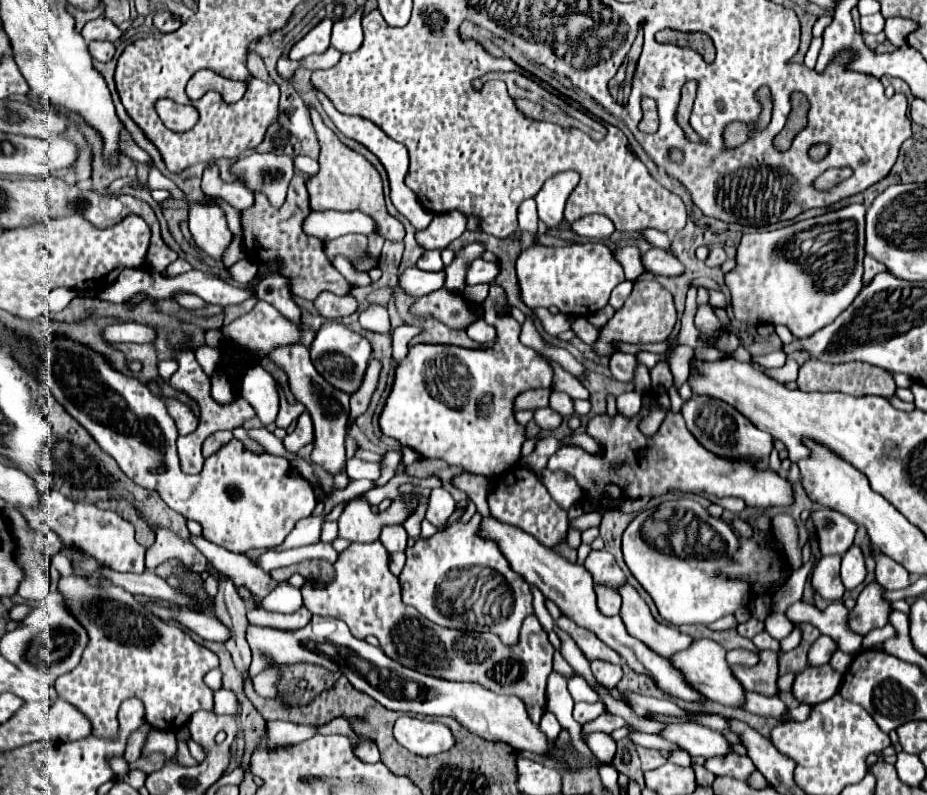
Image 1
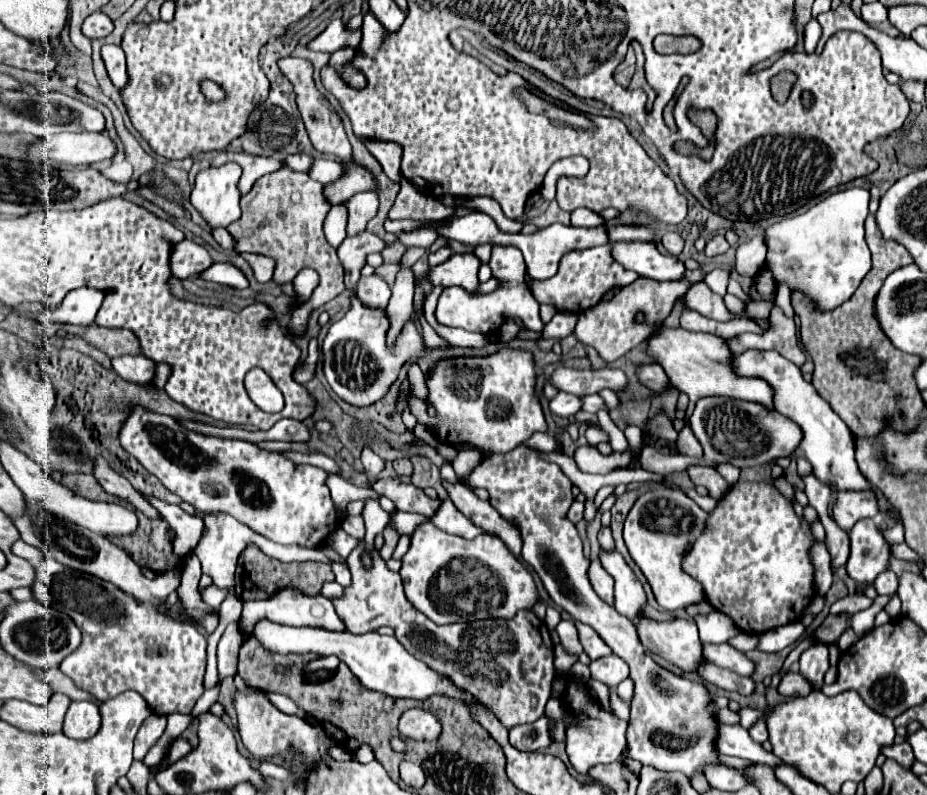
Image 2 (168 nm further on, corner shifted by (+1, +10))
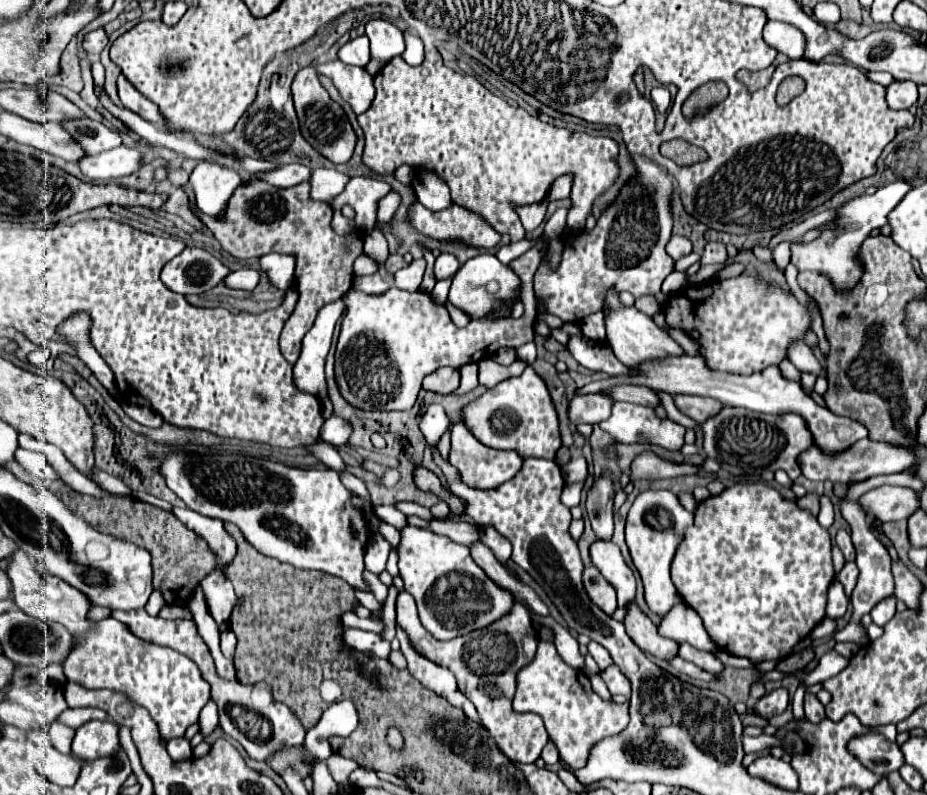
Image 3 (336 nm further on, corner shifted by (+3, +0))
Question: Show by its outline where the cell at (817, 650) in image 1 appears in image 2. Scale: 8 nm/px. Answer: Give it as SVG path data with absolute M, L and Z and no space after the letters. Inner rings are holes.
M815 644L815 646L807 648L801 654L799 672L813 686L813 690L821 690L823 676L827 672L827 668L829 668L829 652L827 652L827 646Z

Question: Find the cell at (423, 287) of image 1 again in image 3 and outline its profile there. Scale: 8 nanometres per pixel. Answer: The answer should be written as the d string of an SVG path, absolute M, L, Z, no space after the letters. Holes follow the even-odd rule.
M479 254L471 260L467 260L465 264L461 264L461 268L457 270L457 274L453 276L451 282L451 290L449 290L449 302L461 310L465 310L467 314L471 314L473 318L481 318L489 312L493 312L493 318L497 318L497 314L509 316L509 312L501 306L501 298L517 298L517 286L519 286L519 278L517 274L501 264L493 254Z

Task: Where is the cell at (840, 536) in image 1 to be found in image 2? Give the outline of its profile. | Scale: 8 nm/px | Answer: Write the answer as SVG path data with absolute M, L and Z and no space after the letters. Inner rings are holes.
M875 490L839 492L839 500L833 508L833 518L843 530L851 530L855 522L863 518L875 518L879 512L879 498Z

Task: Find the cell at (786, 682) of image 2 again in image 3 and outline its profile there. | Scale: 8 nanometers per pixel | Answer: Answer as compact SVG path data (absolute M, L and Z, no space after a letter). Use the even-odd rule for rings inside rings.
M777 688L769 694L765 694L757 704L755 704L755 710L761 718L771 718L775 714L781 714L789 704L789 692L787 688Z

